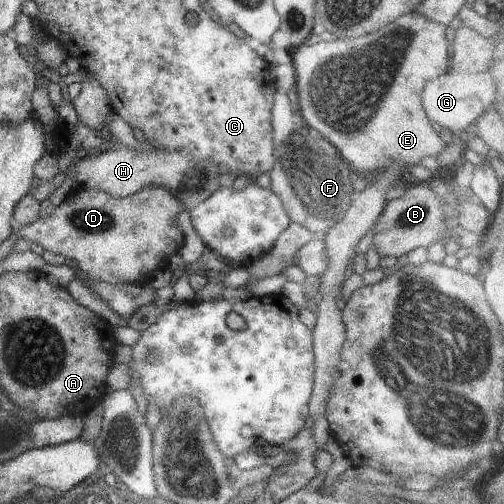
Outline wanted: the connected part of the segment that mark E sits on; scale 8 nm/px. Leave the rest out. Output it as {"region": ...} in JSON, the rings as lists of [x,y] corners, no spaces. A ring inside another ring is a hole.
{"region":[[[412,12],[399,16],[392,24],[384,26],[384,30],[362,38],[330,40],[293,49],[299,102],[295,116],[299,123],[334,144],[340,157],[351,166],[354,176],[371,178],[393,163],[406,169],[407,173],[407,168],[420,164],[422,158],[438,156],[444,152],[445,143],[426,116],[421,94],[428,81],[450,71],[450,42],[445,36],[445,28]]]}

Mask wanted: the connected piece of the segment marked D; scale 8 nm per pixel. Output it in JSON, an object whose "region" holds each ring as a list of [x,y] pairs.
{"region":[[[156,185],[145,186],[124,198],[113,197],[98,189],[76,190],[47,218],[38,218],[36,222],[27,225],[14,224],[13,230],[24,240],[43,246],[44,250],[62,254],[68,263],[76,264],[78,271],[86,272],[90,279],[100,285],[140,284],[142,276],[164,267],[168,258],[181,250],[183,233],[178,215],[183,210],[183,204],[174,199],[168,189]]]}

